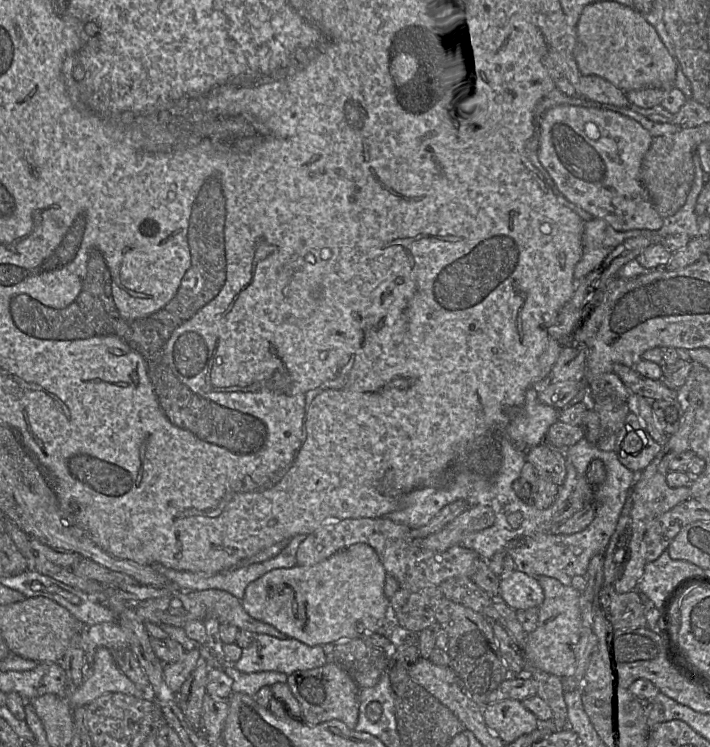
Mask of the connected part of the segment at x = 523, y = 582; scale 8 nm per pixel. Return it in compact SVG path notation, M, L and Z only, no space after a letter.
M515 568L511 573L499 579L499 599L516 613L541 606L544 592L535 577Z

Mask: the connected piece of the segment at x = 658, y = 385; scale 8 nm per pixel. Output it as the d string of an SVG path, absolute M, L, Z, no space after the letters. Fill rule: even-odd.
M617 363L613 373L619 376L631 393L646 397L650 400L676 399L680 392L668 388L662 380L653 380L638 373L634 367Z

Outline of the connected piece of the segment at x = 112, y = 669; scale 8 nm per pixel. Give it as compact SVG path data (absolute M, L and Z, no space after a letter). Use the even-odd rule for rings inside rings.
M105 647L95 650L90 677L70 697L70 706L86 707L89 703L106 693L123 693L135 697L149 696L127 678L118 668L114 655Z

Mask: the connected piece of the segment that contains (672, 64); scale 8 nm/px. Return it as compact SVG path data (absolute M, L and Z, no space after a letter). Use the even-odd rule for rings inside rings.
M614 1L587 5L579 18L573 55L582 75L600 76L624 92L674 87L677 62L656 29L634 8Z

